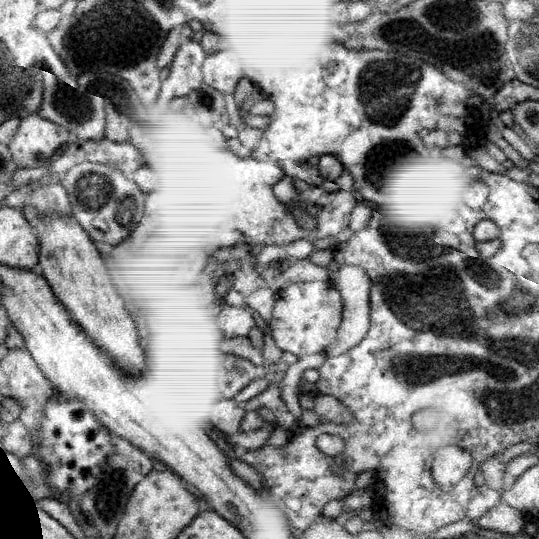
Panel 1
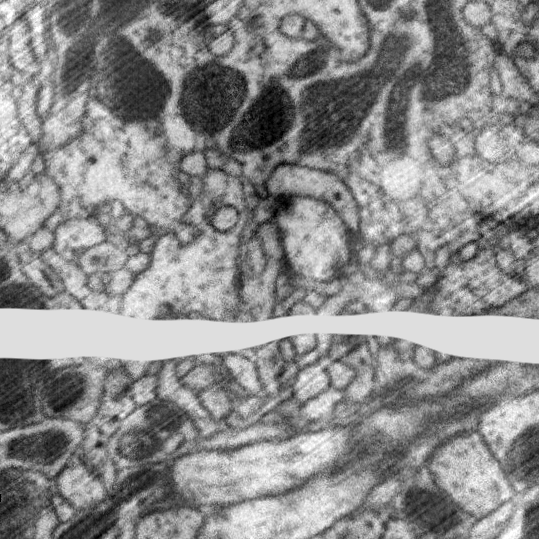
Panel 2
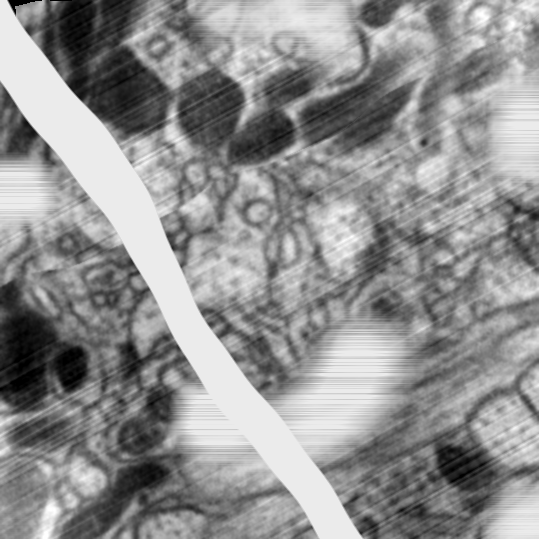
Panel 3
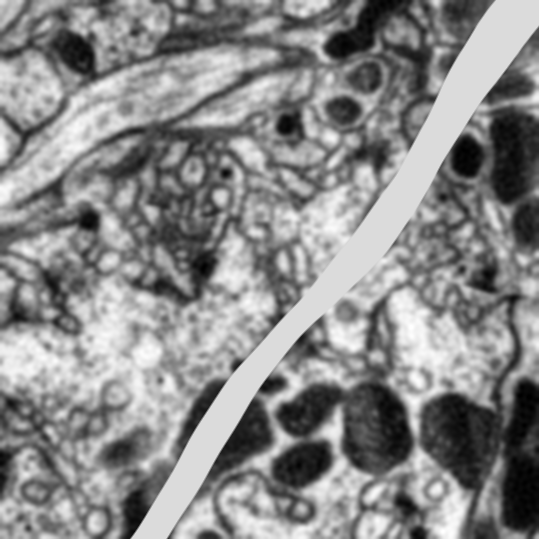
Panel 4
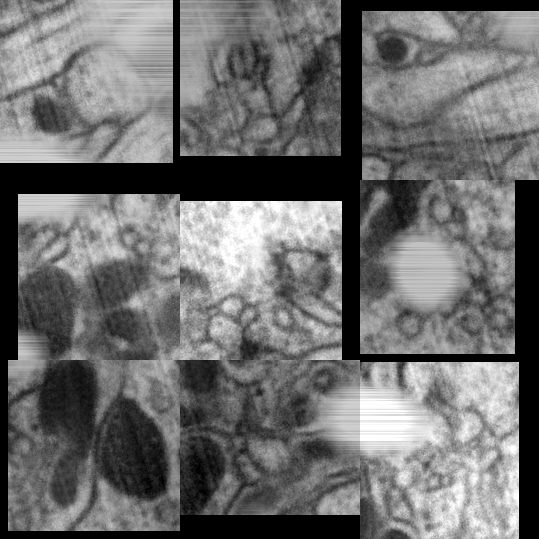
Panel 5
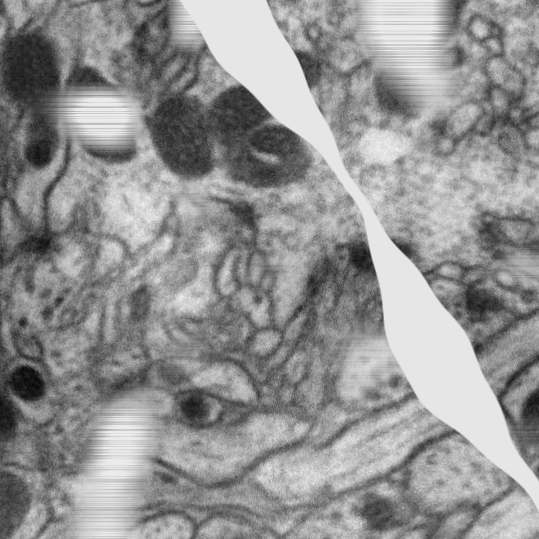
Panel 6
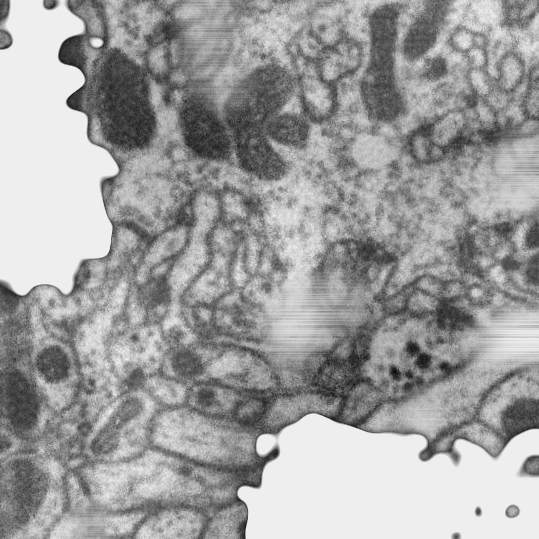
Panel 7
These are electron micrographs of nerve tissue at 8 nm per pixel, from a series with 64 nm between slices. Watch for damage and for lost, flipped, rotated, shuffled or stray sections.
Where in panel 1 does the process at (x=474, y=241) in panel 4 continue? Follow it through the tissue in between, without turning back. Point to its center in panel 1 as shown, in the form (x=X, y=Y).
(x=222, y=70)

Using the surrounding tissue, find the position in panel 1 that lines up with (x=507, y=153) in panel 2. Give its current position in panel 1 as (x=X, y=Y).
(x=446, y=478)

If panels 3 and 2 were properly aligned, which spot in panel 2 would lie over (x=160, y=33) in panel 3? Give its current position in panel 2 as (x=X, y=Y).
(x=158, y=22)

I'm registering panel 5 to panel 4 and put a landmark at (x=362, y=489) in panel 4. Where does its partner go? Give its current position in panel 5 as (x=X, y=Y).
(x=67, y=252)

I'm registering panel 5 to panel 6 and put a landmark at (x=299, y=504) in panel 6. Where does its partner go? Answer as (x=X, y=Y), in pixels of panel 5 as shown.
(x=517, y=131)

